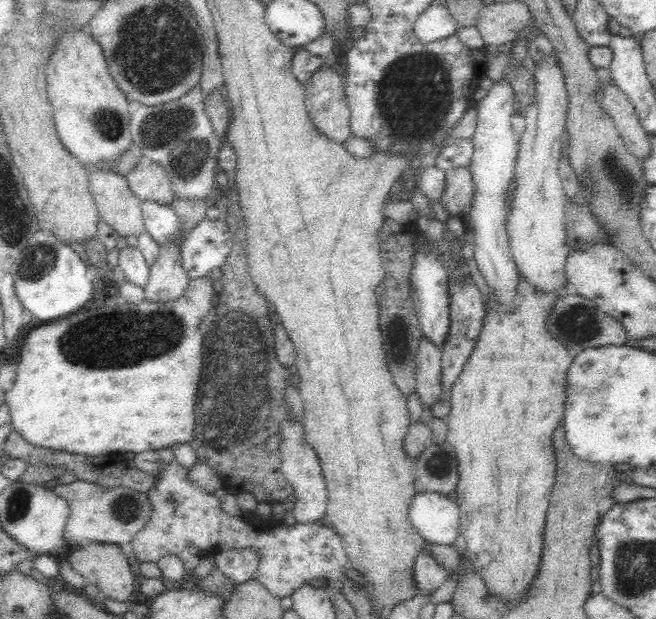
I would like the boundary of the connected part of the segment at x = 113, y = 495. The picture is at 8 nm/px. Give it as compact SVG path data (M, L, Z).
M76 480L69 484L55 485L52 492L63 498L69 508L69 517L63 532L66 551L85 543L131 543L150 518L151 504L147 493L136 492L125 486L105 490L89 482Z

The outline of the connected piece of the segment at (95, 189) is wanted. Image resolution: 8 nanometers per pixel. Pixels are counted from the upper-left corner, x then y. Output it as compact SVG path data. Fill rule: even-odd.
M96 171L94 174L90 172L89 191L97 204L101 221L107 224L113 232L123 239L141 236L145 230L142 214L143 202L130 192L126 177L116 175L112 171Z

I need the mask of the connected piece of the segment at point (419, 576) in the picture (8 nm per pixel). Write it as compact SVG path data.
M422 549L413 564L413 580L418 594L430 597L444 584L446 577L446 568Z

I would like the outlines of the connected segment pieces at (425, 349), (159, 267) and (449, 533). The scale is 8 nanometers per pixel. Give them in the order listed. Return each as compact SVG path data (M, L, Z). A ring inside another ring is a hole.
M423 334L417 350L416 366L416 393L423 404L429 405L439 400L440 359L441 354L438 346Z
M175 244L160 247L158 260L150 266L145 300L148 302L172 302L184 294L189 278L179 265L179 248Z
M417 491L409 502L409 517L426 541L456 546L461 539L460 507L448 495Z

